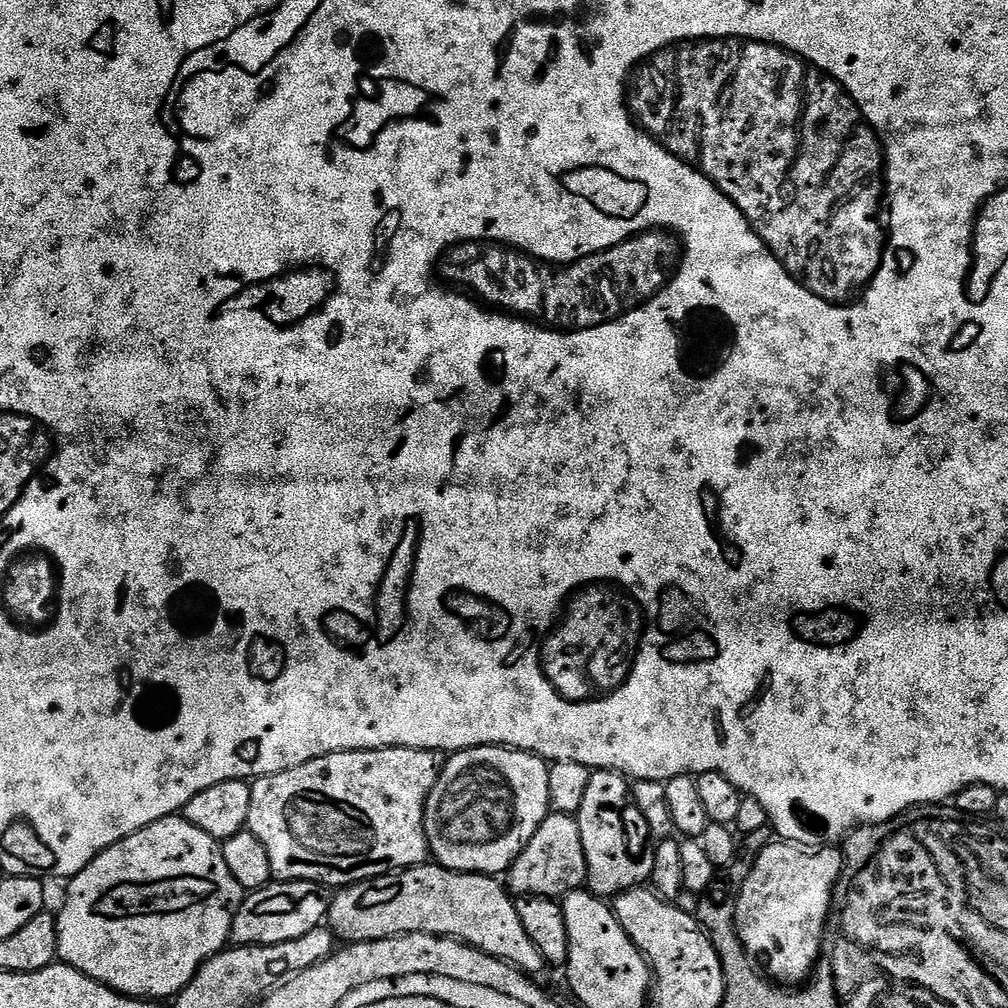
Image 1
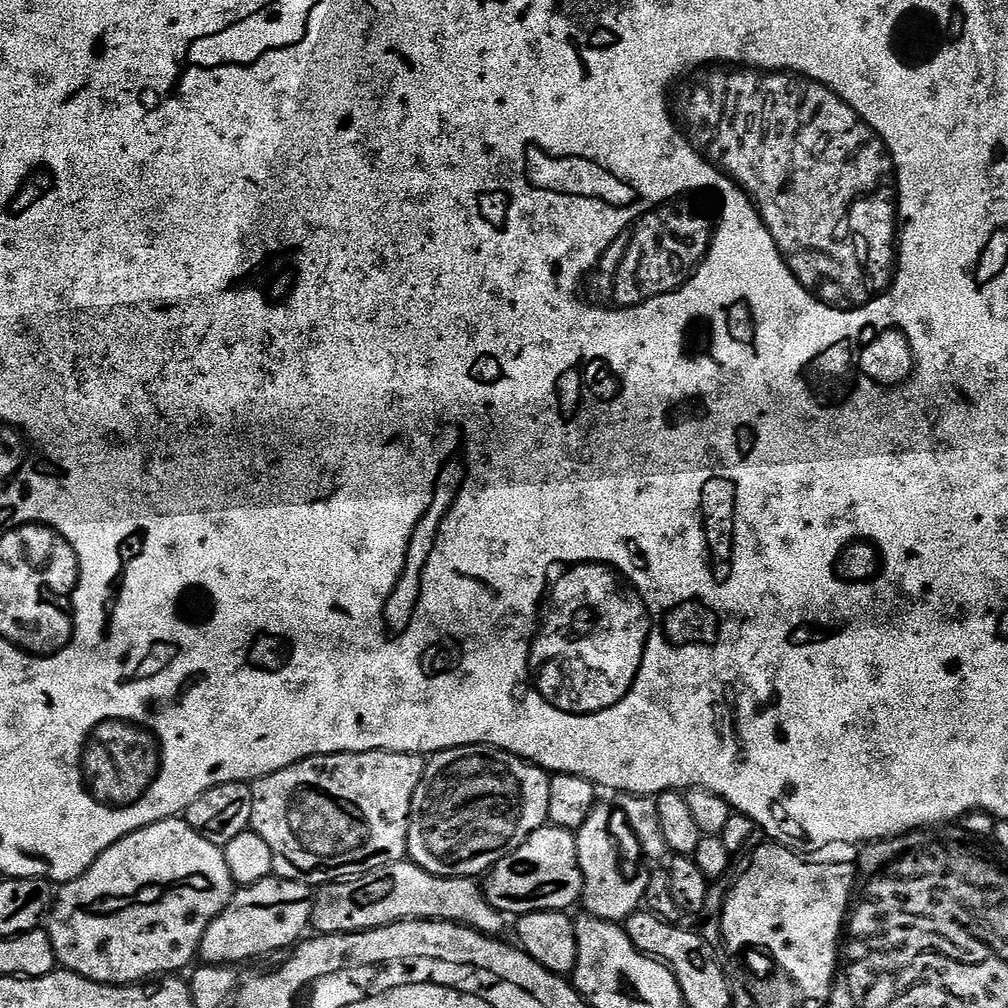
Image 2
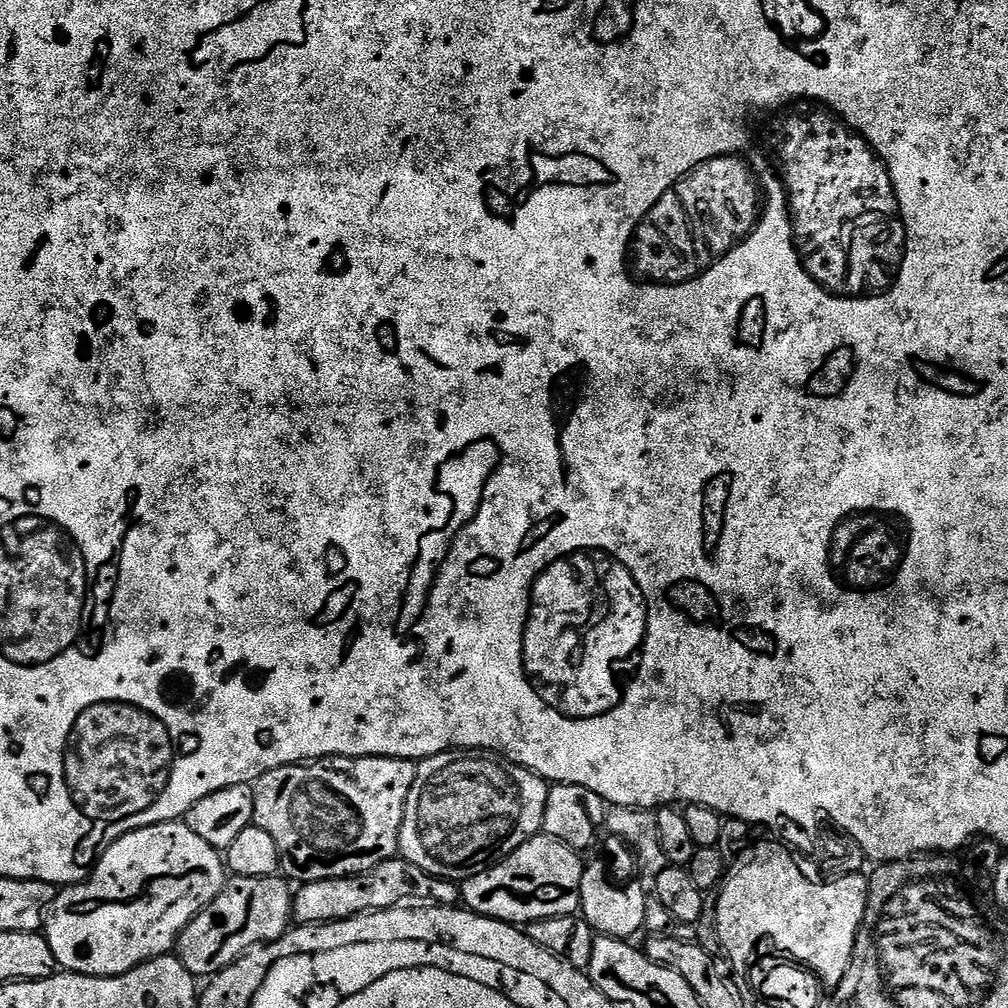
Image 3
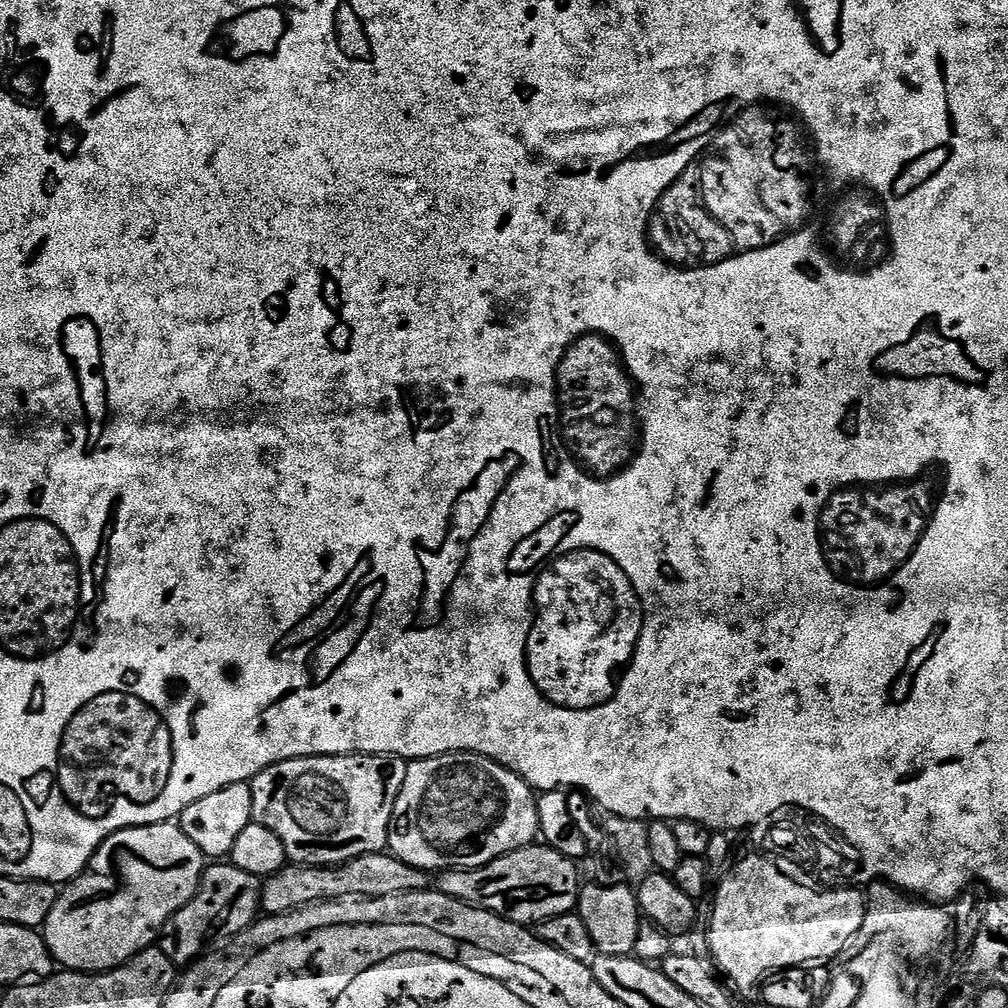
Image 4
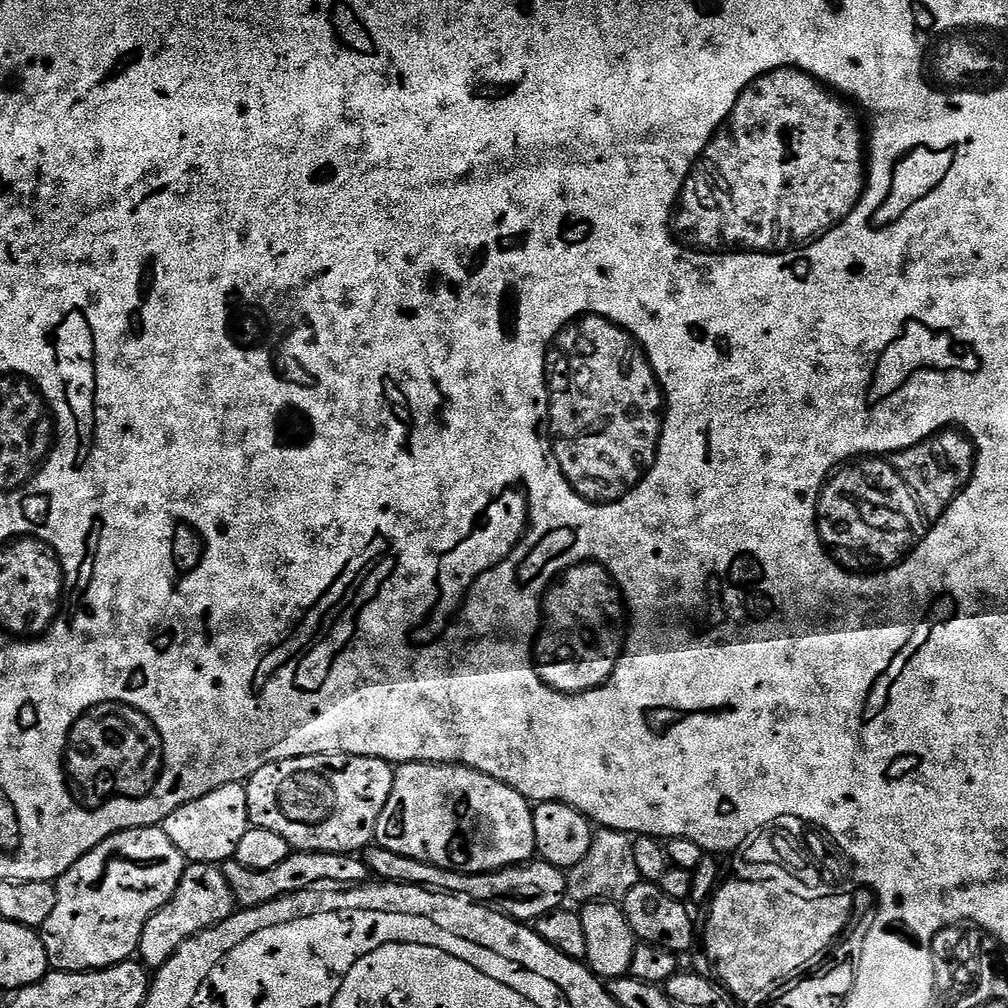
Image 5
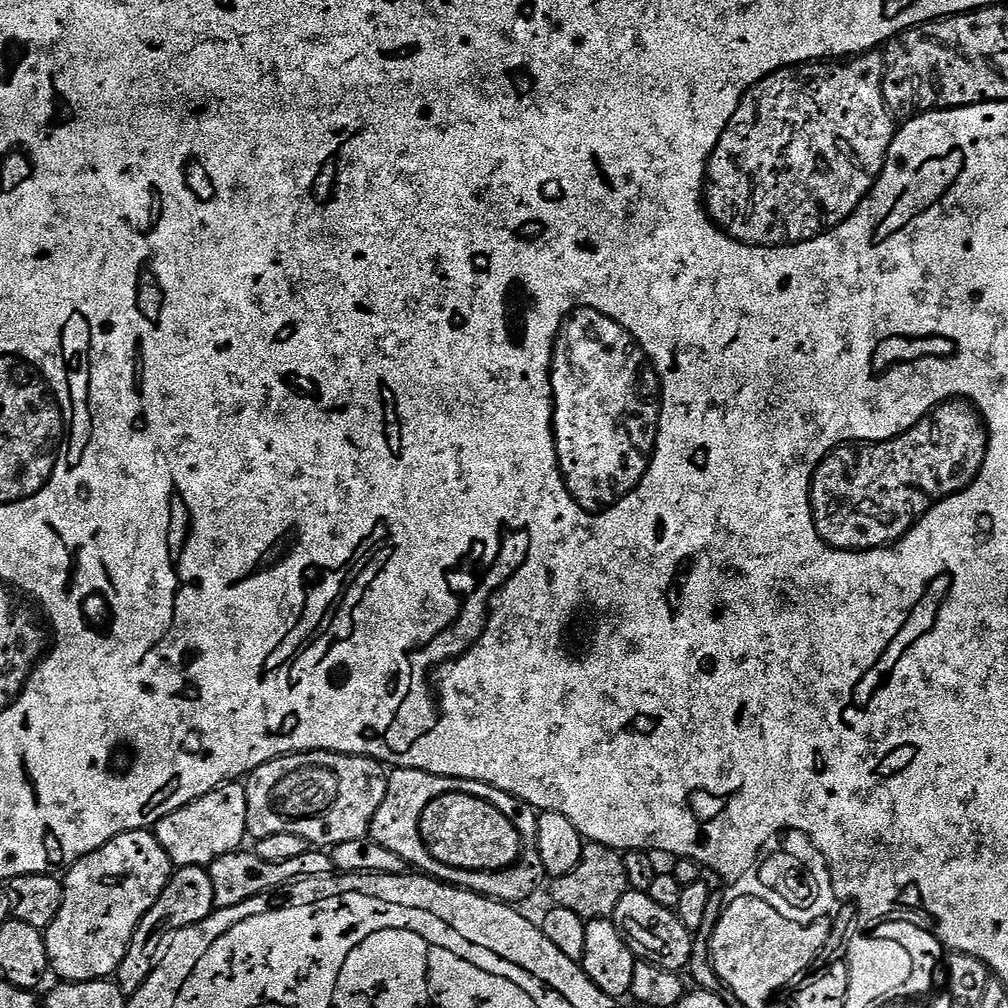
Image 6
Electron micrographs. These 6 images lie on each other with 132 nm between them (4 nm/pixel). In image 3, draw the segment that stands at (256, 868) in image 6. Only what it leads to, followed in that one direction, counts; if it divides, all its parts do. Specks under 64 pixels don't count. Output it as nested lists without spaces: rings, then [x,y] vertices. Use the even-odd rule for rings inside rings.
[[[393,858],[374,866],[358,876],[343,876],[301,884],[292,898],[292,918],[297,925],[328,924],[332,920],[345,920],[361,916],[363,912],[378,912],[382,908],[403,905],[413,896],[416,902],[435,902],[440,906],[452,906],[460,900],[460,889],[451,880],[432,876],[426,870],[414,866],[403,858]]]

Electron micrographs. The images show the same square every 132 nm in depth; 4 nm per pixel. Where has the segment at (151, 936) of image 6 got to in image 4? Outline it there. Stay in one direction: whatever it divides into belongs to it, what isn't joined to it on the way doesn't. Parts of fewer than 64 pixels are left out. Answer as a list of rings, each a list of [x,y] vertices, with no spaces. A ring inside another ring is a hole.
[[[212,862],[205,867],[200,889],[166,922],[158,946],[177,966],[191,966],[201,956],[225,945],[256,923],[260,907],[261,881],[238,870],[231,862]],[[257,912],[257,913],[256,913]],[[184,964],[184,965],[183,965]]]

